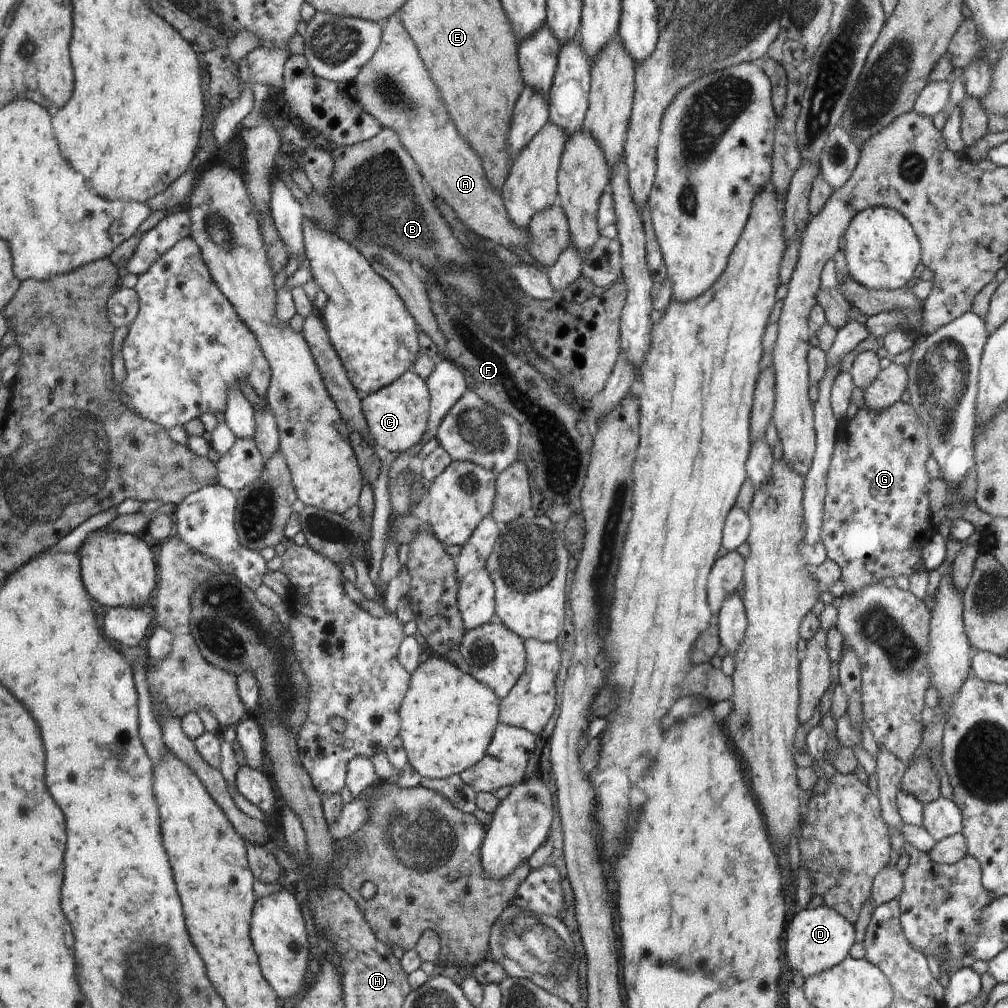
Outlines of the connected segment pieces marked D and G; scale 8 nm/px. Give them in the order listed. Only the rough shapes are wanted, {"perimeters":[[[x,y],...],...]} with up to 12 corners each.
{"perimeters":[[[822,905],[798,912],[785,942],[789,977],[846,960],[855,926]],[[910,402],[840,425],[820,542],[844,597],[925,570]]]}

